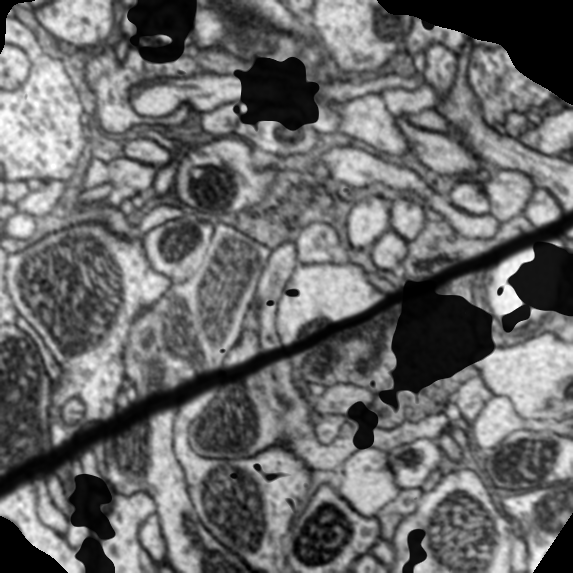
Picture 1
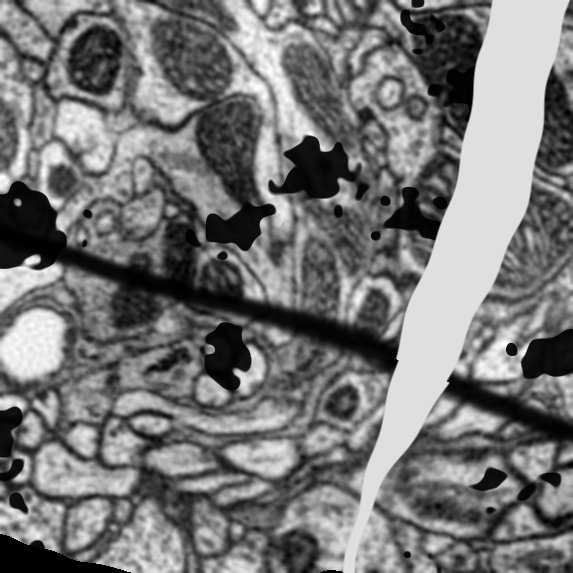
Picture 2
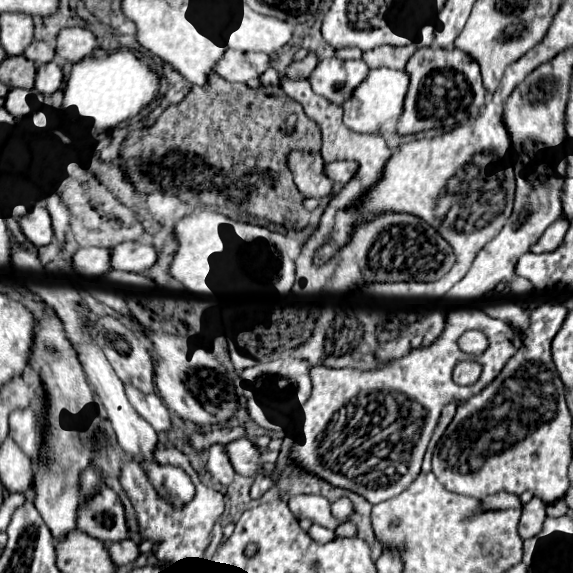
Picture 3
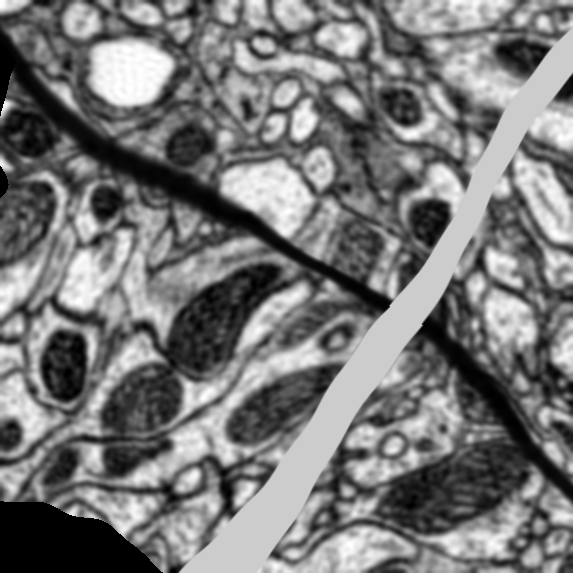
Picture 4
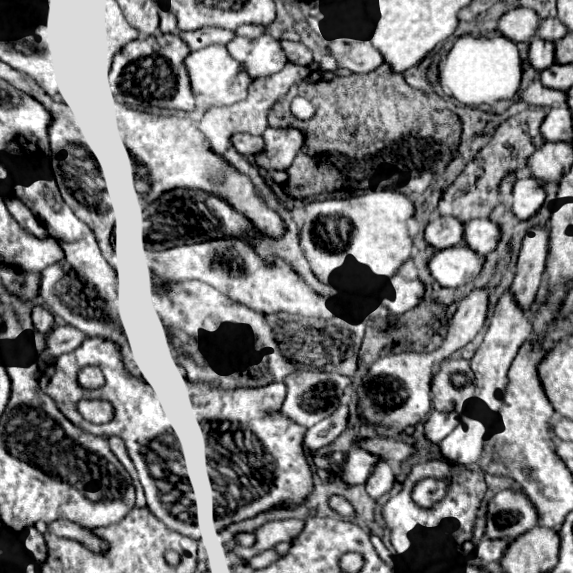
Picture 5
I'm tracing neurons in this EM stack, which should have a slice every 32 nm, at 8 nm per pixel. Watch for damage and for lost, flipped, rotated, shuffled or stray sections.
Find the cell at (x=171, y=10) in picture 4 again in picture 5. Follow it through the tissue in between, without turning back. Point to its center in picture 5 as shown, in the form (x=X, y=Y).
(x=561, y=77)

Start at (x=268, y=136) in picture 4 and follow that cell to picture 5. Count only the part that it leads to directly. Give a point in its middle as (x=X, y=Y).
(x=442, y=233)

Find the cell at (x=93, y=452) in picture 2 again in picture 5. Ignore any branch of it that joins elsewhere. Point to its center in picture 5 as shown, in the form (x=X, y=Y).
(x=556, y=126)

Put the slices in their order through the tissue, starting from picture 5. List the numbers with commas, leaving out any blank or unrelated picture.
5, 3, 1, 2, 4

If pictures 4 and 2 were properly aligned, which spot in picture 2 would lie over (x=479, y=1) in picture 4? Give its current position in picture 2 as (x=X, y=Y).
(x=369, y=539)

